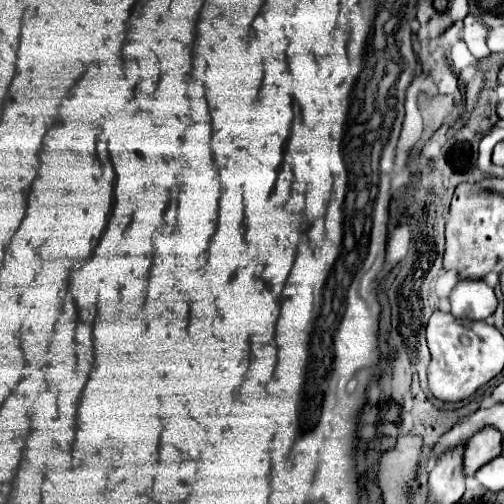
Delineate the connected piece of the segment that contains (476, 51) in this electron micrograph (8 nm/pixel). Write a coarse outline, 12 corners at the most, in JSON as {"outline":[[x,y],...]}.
{"outline":[[474,15],[464,19],[462,39],[476,59],[490,55],[486,27]]}

